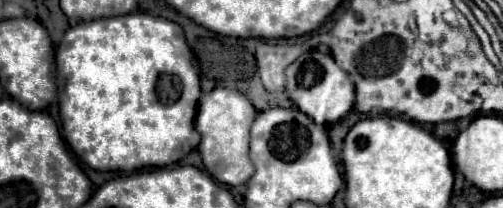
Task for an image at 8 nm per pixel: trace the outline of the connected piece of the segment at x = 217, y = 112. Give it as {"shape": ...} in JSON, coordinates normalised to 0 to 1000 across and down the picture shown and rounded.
{"shape":[[[427,418],[419,447],[404,457],[396,486],[396,543],[388,611],[400,639],[396,736],[412,822],[447,889],[483,889],[507,832],[507,803],[495,764],[495,620],[507,582],[511,534],[499,486],[471,428]]]}

